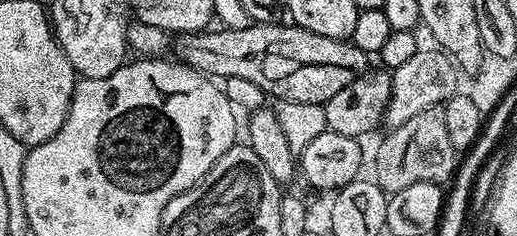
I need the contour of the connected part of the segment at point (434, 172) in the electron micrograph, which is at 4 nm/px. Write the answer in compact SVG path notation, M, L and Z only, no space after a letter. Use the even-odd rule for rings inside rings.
M443 105L422 108L406 124L389 129L388 135L376 150L374 181L385 194L391 196L410 188L410 184L451 183L458 165L458 153L450 144Z

